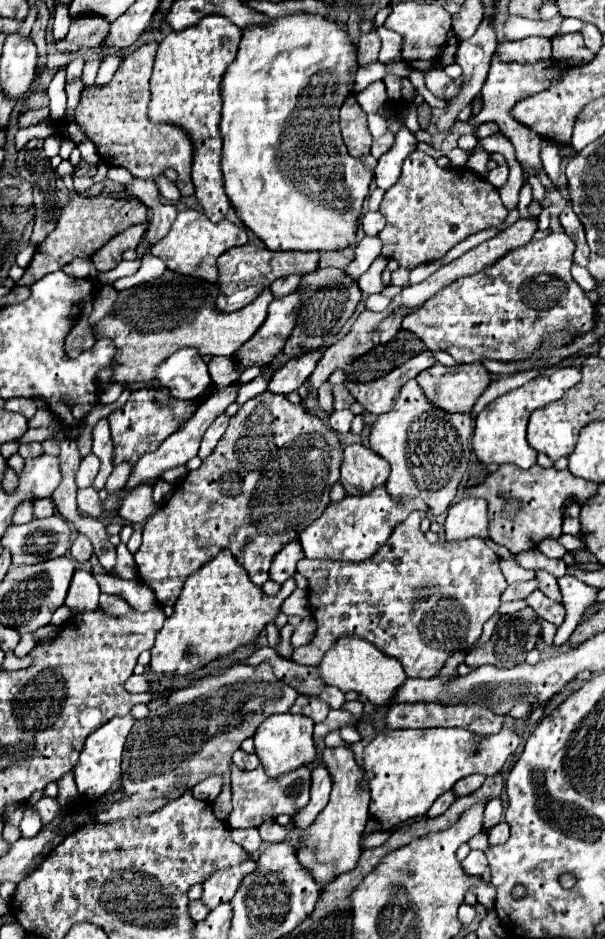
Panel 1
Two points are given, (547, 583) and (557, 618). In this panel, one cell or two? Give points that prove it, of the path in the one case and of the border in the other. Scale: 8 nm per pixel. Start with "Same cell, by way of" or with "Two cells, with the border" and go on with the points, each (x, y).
Two cells, with the border (538, 589), (541, 590), (541, 592), (543, 592), (543, 594), (545, 594), (545, 596), (548, 596), (551, 600), (554, 600), (558, 603), (562, 603)

